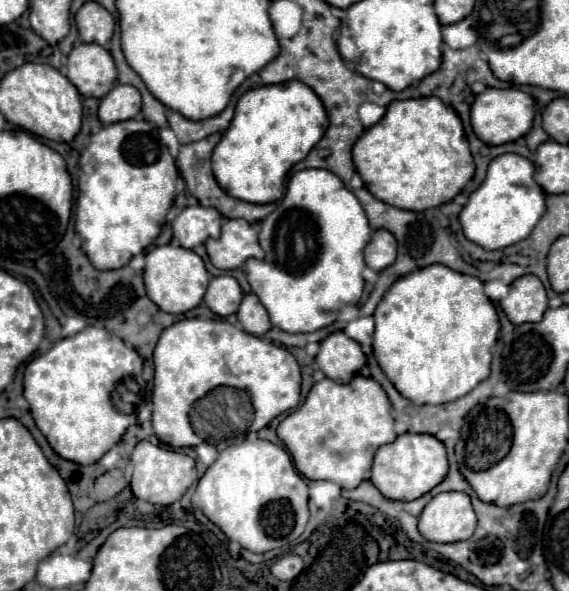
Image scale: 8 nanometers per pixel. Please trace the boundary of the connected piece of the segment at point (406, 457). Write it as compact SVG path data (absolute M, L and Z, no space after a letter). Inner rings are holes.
M403 433L393 443L379 447L375 461L373 461L373 469L371 469L371 483L387 499L413 501L413 499L429 493L435 485L439 485L445 475L447 475L445 445L441 441L437 441L433 435Z

